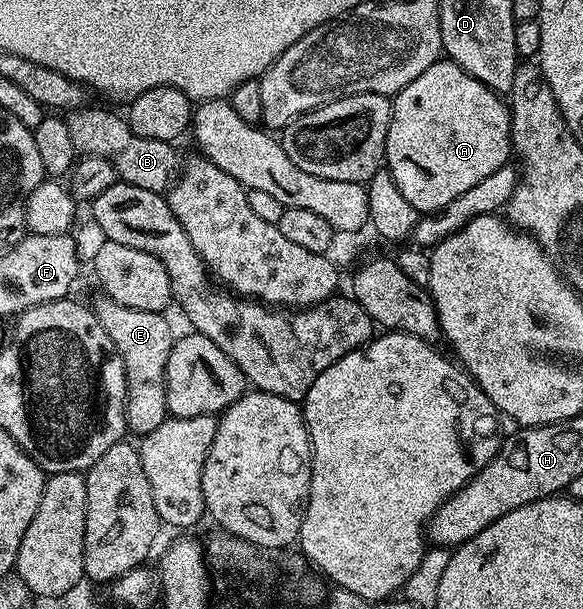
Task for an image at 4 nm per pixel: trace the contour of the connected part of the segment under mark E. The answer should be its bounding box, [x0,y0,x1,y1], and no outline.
[91,296,175,436]

